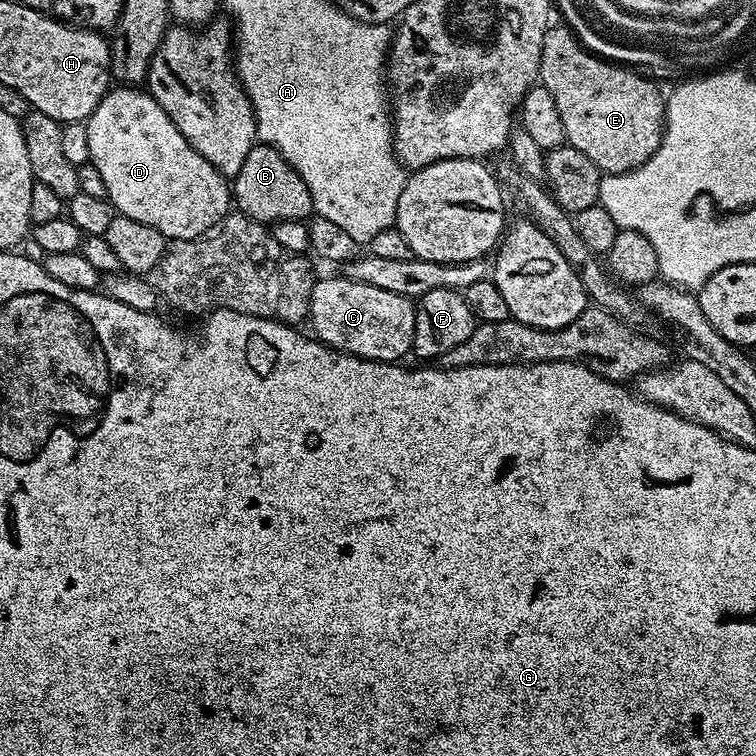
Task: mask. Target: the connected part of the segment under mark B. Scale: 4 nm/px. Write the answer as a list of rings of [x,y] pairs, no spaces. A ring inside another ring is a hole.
[[[257,143],[246,154],[246,162],[242,162],[242,170],[231,181],[230,196],[235,207],[251,220],[271,226],[280,220],[307,221],[313,215],[312,192],[306,190],[306,182],[282,158],[282,154],[269,144]]]

